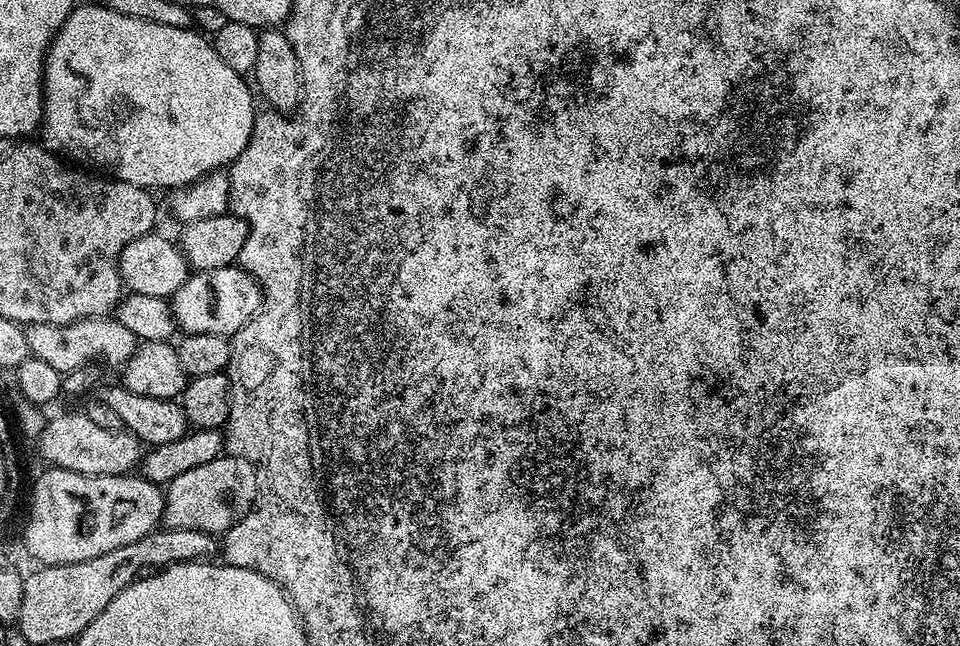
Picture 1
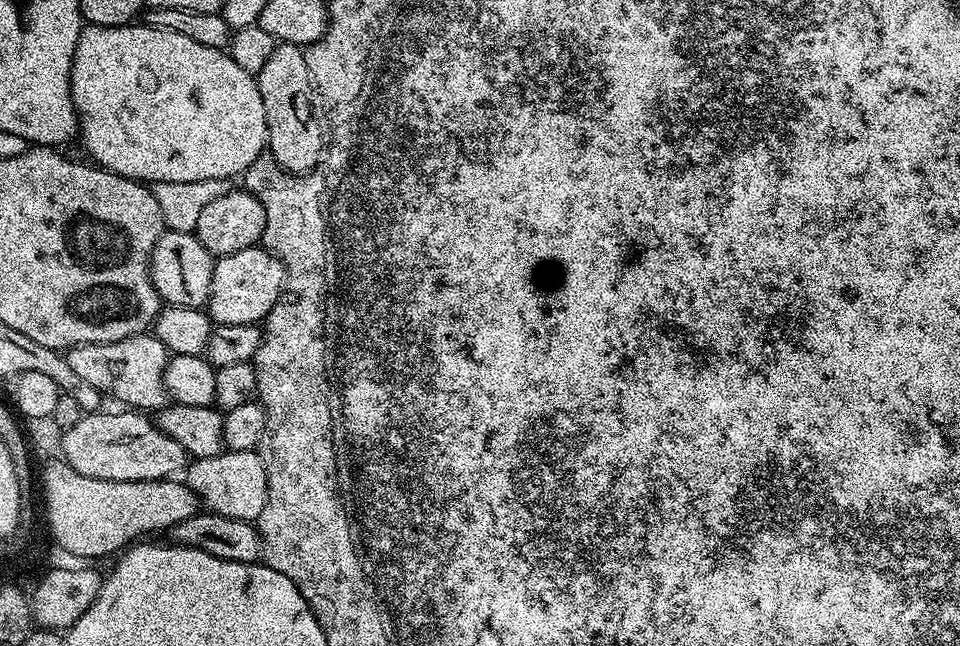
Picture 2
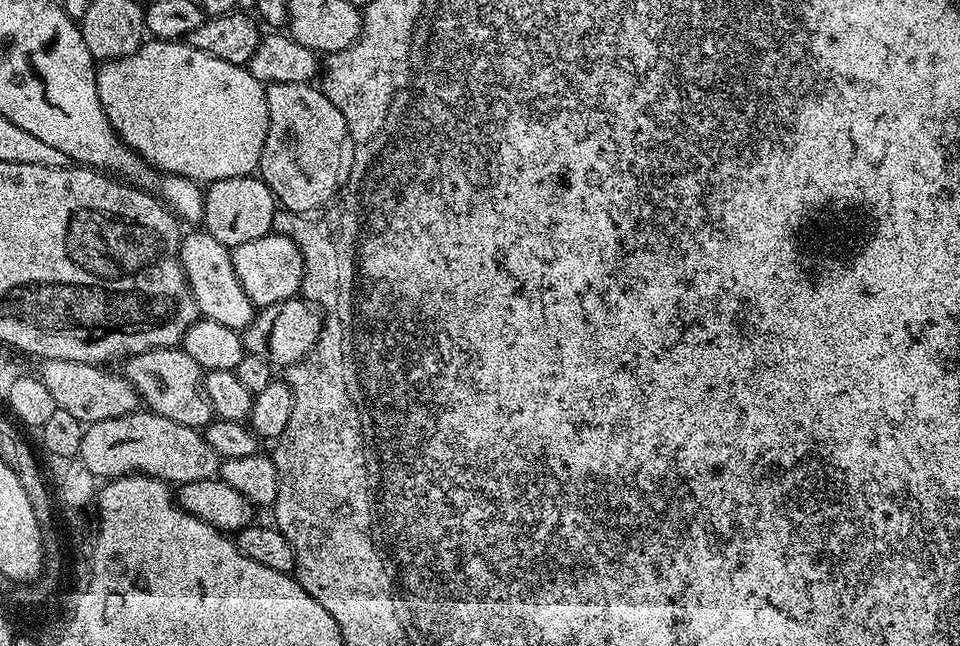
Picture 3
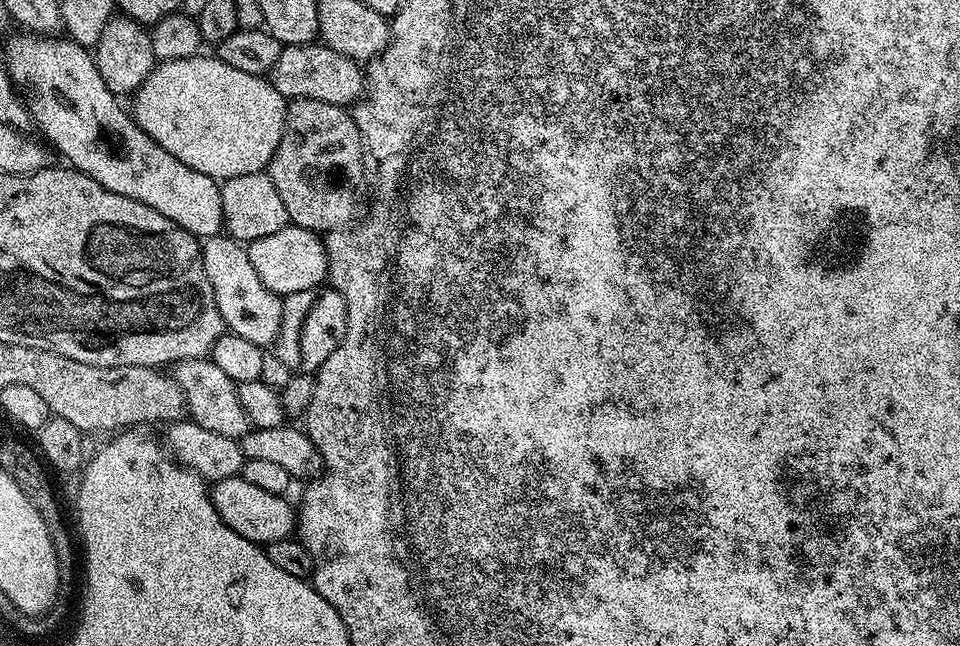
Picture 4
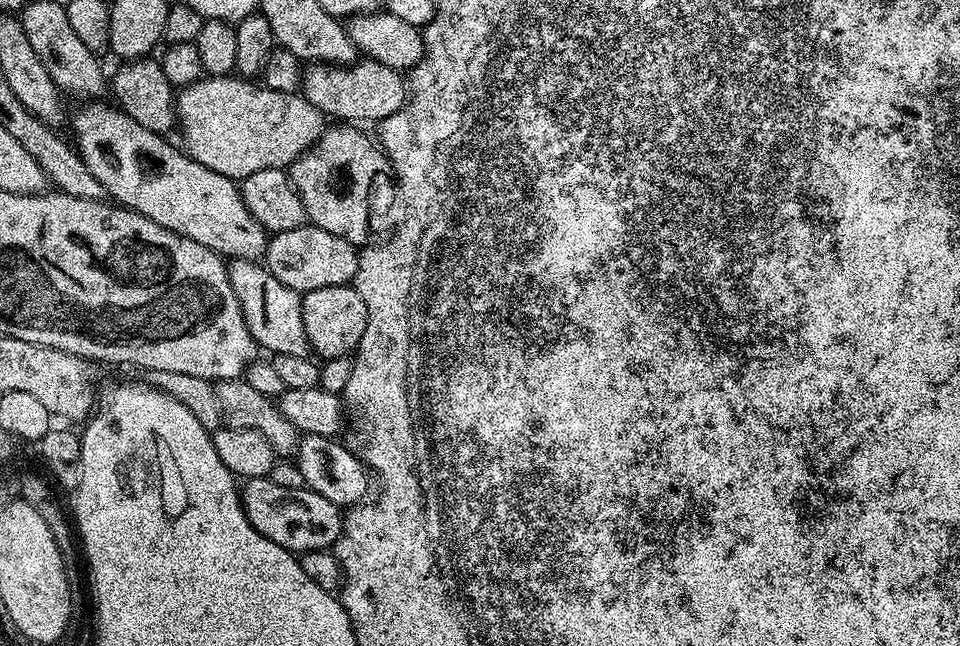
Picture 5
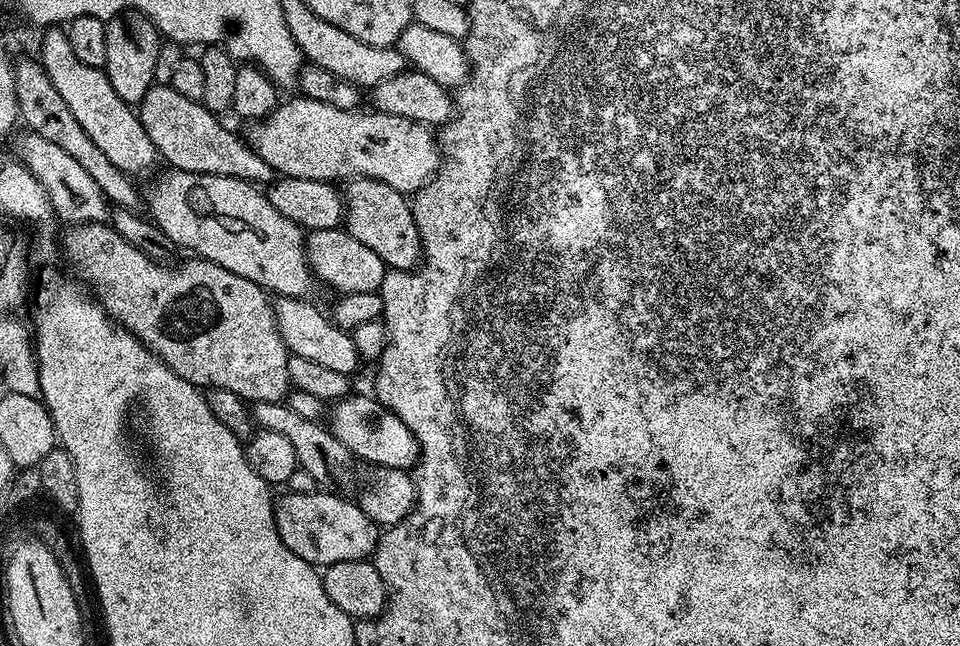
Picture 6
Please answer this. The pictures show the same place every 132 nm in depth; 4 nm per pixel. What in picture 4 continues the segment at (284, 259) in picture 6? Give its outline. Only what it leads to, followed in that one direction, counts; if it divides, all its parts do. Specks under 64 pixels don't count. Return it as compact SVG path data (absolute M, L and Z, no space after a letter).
M35 34L19 35L10 37L8 45L4 48L3 63L7 67L8 76L15 91L20 93L20 99L28 107L35 129L41 132L39 135L57 153L60 151L68 159L65 161L71 167L78 172L85 172L90 178L94 178L94 182L106 186L106 190L114 190L114 194L134 198L150 206L150 210L166 214L170 222L182 226L182 230L198 238L221 235L224 219L220 184L211 180L206 174L198 174L198 170L190 170L186 162L178 162L174 154L162 150L162 146L158 146L136 125L136 121L126 111L125 105L124 108L120 105L123 103L116 93L110 90L110 86L106 86L106 82L102 82L102 74L98 74L93 53L89 49L67 38Z

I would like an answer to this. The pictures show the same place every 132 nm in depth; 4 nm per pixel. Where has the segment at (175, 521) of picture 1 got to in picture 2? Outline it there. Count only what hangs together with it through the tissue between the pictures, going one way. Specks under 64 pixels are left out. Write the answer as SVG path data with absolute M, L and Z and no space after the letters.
M225 450L216 456L193 459L187 465L186 483L209 512L217 512L226 518L242 518L259 521L268 497L266 466L259 451L231 452Z

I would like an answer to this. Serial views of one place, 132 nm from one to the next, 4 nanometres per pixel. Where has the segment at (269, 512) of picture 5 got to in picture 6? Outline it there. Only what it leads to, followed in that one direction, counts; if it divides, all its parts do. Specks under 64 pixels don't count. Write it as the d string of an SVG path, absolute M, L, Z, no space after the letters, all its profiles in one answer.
M317 490L310 494L288 492L275 501L278 534L298 558L313 566L334 562L367 560L376 551L381 529L367 516L355 499L343 500L335 491Z

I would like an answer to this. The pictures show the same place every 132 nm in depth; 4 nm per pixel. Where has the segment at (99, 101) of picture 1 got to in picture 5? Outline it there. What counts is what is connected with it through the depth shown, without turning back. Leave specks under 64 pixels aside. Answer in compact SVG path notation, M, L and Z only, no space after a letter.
M205 75L179 89L175 97L178 128L179 131L184 131L183 147L188 155L202 162L202 166L237 182L258 170L287 169L323 134L326 127L324 113L319 112L303 94L279 92L257 84L251 79L237 78L235 75Z

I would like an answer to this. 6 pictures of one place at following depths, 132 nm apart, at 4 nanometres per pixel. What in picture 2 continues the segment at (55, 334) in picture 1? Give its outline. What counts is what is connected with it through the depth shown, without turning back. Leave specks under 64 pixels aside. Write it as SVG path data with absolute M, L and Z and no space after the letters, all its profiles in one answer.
M141 334L122 338L122 342L79 344L67 349L66 357L74 373L82 382L94 386L105 397L121 400L132 410L159 410L169 403L164 385L164 371L170 359L168 347L155 334Z

